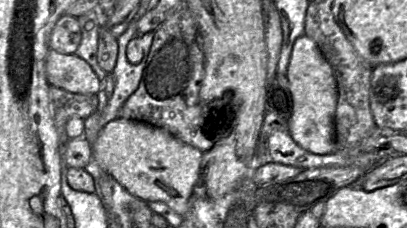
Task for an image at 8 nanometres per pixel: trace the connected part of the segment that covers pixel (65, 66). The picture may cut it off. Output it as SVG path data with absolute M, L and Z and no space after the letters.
M50 49L45 71L51 86L80 94L96 94L100 90L102 81L92 67L75 54L61 54Z

